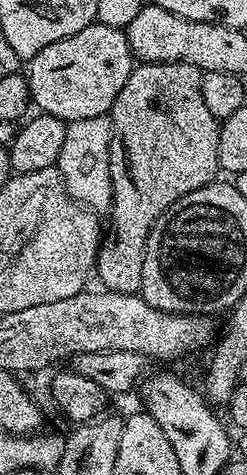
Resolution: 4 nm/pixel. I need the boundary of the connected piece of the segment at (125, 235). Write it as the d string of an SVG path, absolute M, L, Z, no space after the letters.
M140 63L133 66L122 93L114 101L110 118L112 140L108 150L110 181L112 182L112 224L107 224L106 234L96 255L95 278L100 278L105 288L126 295L137 294L142 285L142 261L146 241L165 211L173 207L186 193L202 189L221 174L218 157L221 120L206 109L202 101L200 77L202 72L189 63Z

